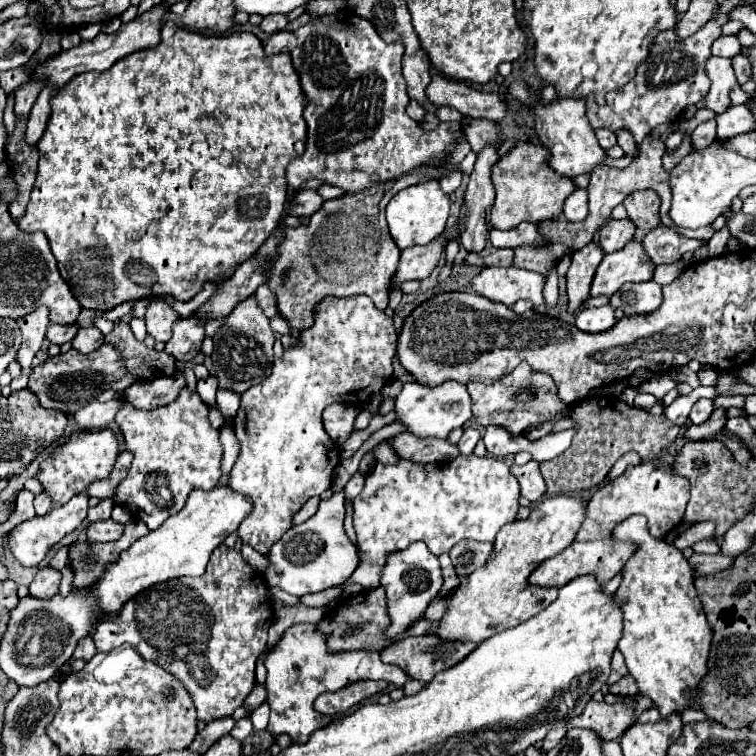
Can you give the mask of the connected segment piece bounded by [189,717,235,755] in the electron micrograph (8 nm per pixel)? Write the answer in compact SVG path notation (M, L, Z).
M231 717L227 719L217 719L211 725L205 725L205 729L201 733L197 733L195 741L189 745L189 751L203 755L217 739L221 739L223 735L227 735L233 729L235 721Z

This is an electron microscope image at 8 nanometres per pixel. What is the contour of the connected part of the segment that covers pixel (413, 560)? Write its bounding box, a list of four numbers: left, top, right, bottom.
[381,541,443,637]

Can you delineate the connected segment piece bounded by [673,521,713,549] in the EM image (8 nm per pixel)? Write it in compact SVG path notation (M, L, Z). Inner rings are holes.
M711 521L709 523L697 523L691 529L683 531L681 535L677 535L673 545L677 549L685 549L685 547L691 547L691 545L703 541L703 539L711 539L711 537L713 537L713 523Z

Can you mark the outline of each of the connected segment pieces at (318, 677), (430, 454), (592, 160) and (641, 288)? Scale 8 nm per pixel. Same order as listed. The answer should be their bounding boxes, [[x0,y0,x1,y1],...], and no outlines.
[[265,623,409,743],[387,433,459,463],[535,99,607,179],[609,281,661,315]]

